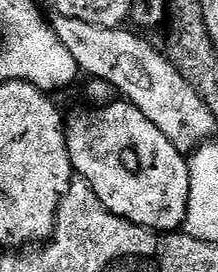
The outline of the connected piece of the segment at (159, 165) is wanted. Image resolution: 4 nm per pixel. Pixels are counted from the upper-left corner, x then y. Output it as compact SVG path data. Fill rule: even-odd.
M117 103L93 106L90 112L68 117L63 133L72 171L81 175L111 214L155 232L180 229L187 191L182 153L135 105Z

